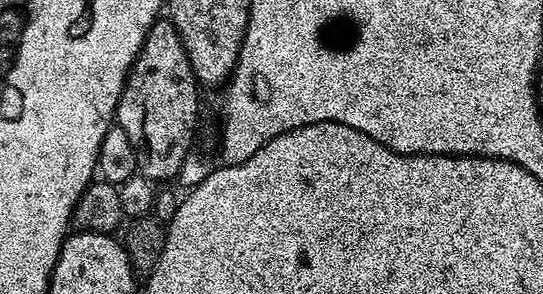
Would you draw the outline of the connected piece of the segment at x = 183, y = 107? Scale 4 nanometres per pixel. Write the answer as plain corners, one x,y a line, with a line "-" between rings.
161,18
146,34
146,42
132,63
116,107
115,123
126,130
134,146
136,171
153,182
175,181
193,151
196,119
200,116
200,92
190,58
171,19

